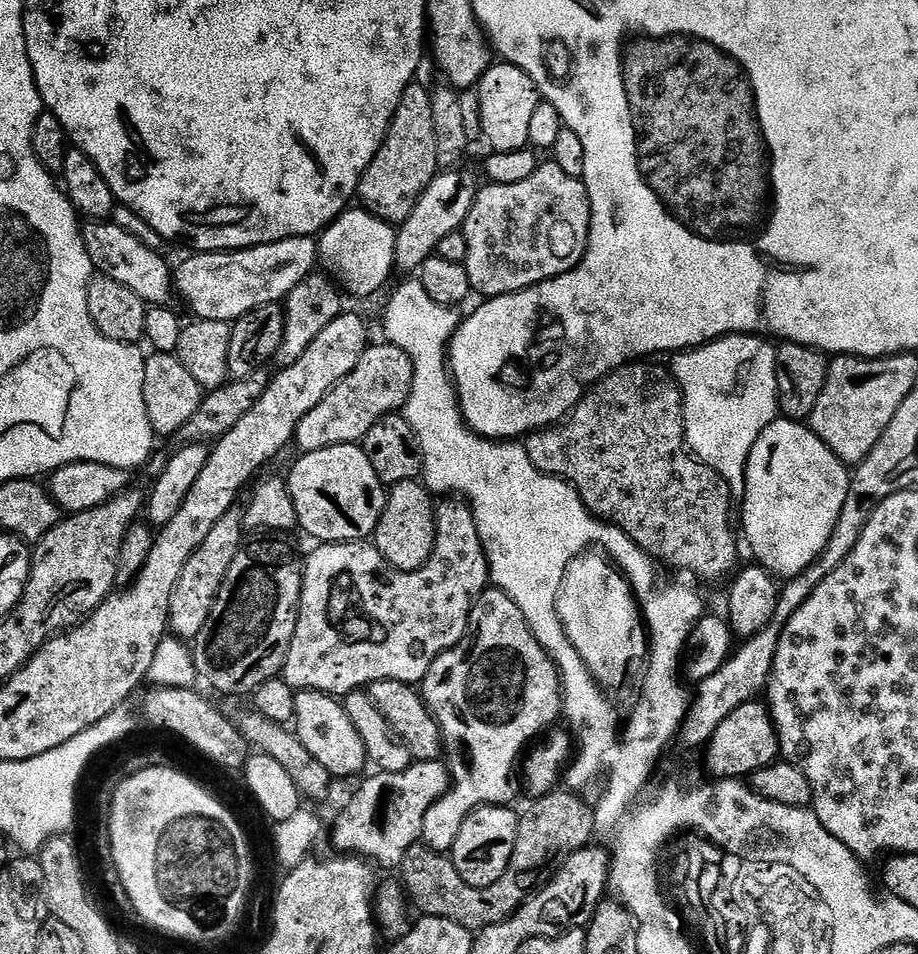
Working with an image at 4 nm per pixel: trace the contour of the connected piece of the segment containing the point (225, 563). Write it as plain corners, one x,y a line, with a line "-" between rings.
239,511
227,512
206,534
206,539
186,562
178,582
174,586
174,594
170,594
168,603
168,626
173,637
185,642
195,641
196,635
206,626
206,618
210,618
210,610
216,601
218,590
230,570
230,562
234,562
234,554
238,554
242,543
242,516

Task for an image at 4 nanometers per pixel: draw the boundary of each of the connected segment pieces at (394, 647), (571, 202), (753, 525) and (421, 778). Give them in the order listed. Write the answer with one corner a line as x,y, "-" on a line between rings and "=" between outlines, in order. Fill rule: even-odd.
444,498
435,505
436,510
436,545
430,558
417,572
400,572
397,568
384,561
384,555
371,543
353,542
351,544
325,544
316,546
309,556
303,561
304,581
300,591
300,611
296,613
296,629
294,638
290,642
290,650
286,654
282,679
296,692
321,692
327,696
343,698
351,692
367,689
369,684
378,682
382,678
394,678
394,682
406,682
416,686
424,681
430,666
446,650
450,650
466,634
466,626
470,618
470,610
474,602
489,587
488,559
478,538
478,528
474,522
472,508
460,498
=
546,162
541,163
539,167
534,170
534,174
532,174
530,178
523,179
522,182
513,182
510,185
485,183
483,187
477,191
476,200
472,203
472,209
462,229
466,242
466,258
463,266
464,269
468,271
473,293
479,294
479,292
481,292
481,297
484,298
509,296
511,292
520,292
524,288
532,288
536,284
541,284
547,280
553,280
556,276
566,274
571,268
579,266
584,252
588,249
588,231
591,225
592,207
588,201
588,187
584,185
583,179
569,176
569,174
566,174
555,162
548,162
548,164
546,164
=
783,418
775,420
761,434
758,442
754,442
744,479
742,536
748,539
756,555
755,563
777,578
800,576
808,567
811,569
822,554
826,542
830,542
830,534
838,522
842,502
846,502
851,481
849,465
842,463
838,454
834,454
834,450
830,450
822,438
815,436
807,423
=
443,759
414,762
401,772
377,771
340,812
332,828
337,853
355,854
373,865
395,869
415,844
421,843
423,823
430,806
450,787
448,765

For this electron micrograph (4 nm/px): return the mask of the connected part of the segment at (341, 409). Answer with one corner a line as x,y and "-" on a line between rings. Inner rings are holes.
381,343
369,346
352,373
335,384
326,398
322,398
322,402
318,402
318,406
314,406
314,410
298,422
294,444
300,447
301,453
343,444
360,444
370,426
377,424
383,416
399,413
403,409
412,385
411,360
398,346

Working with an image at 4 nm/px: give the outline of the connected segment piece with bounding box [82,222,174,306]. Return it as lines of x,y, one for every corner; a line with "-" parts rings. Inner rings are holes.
88,222
83,225
84,245
92,259
92,267
101,276
122,282
149,306
164,306
174,296
174,272
148,244
143,244
132,232
119,228
113,222

